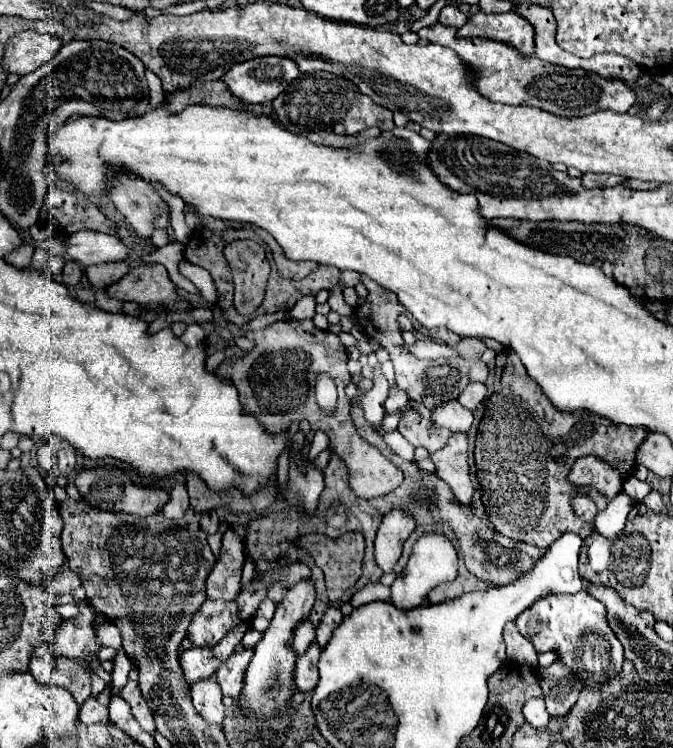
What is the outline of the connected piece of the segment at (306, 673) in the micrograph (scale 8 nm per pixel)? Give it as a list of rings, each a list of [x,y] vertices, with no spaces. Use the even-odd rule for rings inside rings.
[[[313,641],[309,649],[297,657],[297,669],[293,675],[293,683],[299,691],[313,691],[317,681],[319,681],[319,671],[317,671],[317,659],[319,659],[321,647]]]

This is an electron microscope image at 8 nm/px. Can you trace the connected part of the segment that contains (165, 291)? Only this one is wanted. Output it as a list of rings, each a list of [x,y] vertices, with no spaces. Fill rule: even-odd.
[[[163,265],[131,267],[123,279],[107,287],[107,295],[121,301],[135,301],[141,307],[159,305],[169,311],[189,311],[193,305],[183,299]]]

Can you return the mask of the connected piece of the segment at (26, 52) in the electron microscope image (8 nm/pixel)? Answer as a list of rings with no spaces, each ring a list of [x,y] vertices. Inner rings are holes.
[[[23,31],[11,39],[5,47],[5,71],[27,75],[49,61],[59,49],[63,41],[55,35],[43,35],[37,31]]]

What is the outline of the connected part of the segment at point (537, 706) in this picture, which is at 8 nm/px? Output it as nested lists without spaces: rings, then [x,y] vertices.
[[[543,699],[527,701],[525,707],[523,707],[523,715],[525,715],[525,721],[529,725],[533,725],[535,729],[543,729],[551,721],[551,715],[547,713]]]

